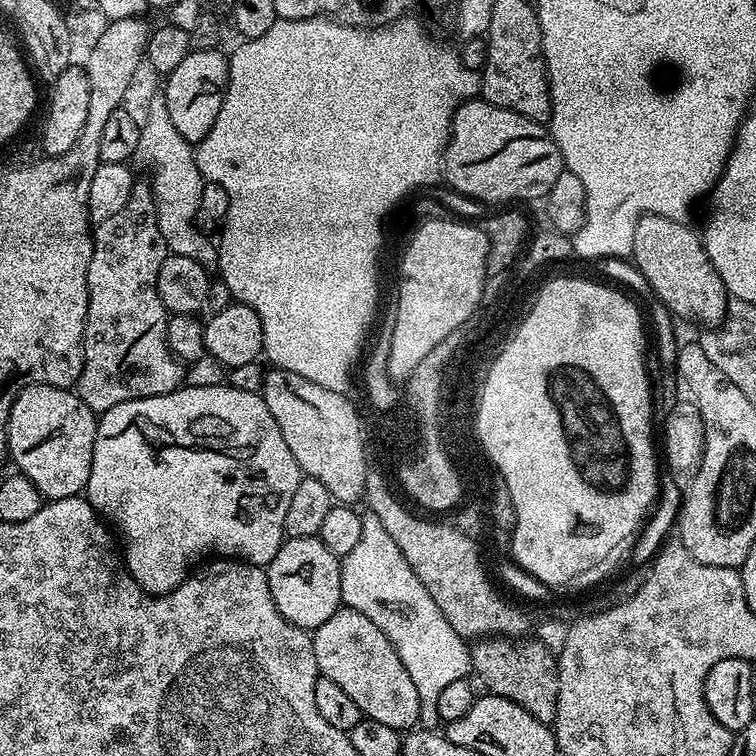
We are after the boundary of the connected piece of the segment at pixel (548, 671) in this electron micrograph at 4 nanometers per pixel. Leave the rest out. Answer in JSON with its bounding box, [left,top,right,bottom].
[471,638,558,725]

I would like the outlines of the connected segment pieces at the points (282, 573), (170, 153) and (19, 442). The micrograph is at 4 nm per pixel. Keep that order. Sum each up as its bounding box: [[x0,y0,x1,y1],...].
[[266,536,342,630],[135,94,220,269],[8,384,97,501]]

